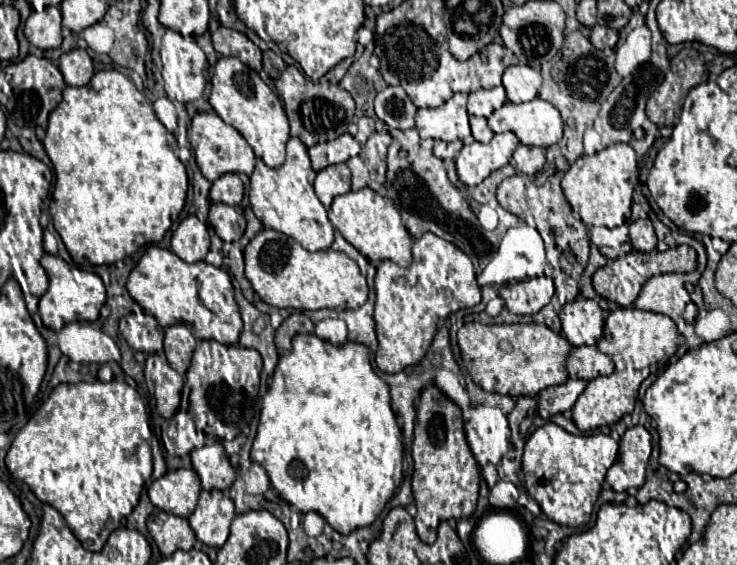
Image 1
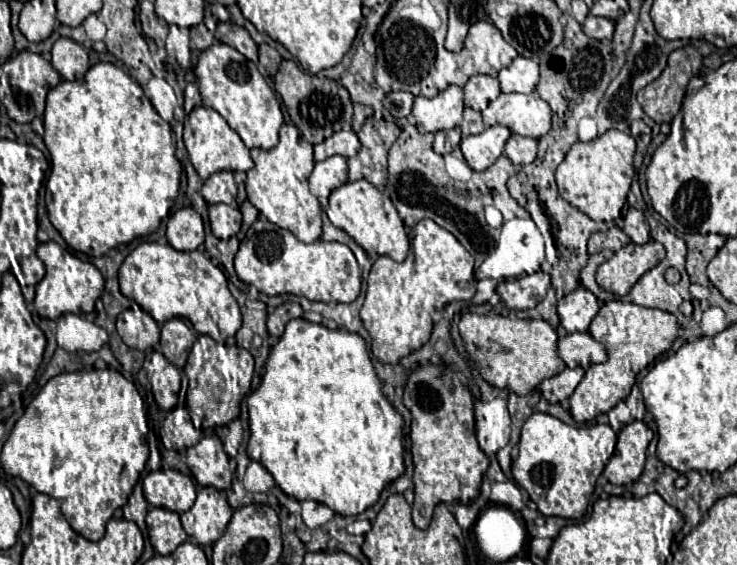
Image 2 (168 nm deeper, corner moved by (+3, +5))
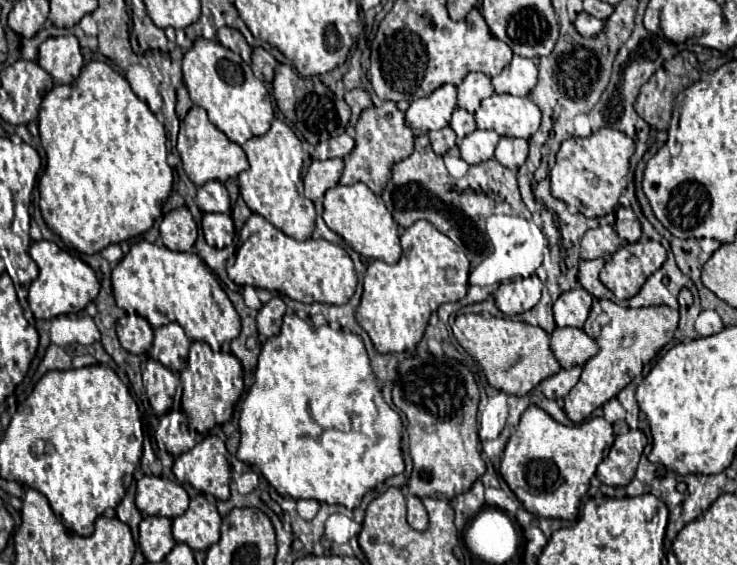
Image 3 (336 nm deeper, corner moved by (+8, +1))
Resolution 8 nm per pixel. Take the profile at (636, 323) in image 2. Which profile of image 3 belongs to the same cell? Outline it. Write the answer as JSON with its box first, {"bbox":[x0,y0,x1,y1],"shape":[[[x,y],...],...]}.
{"bbox":[564,299,678,423],"shape":[[[596,299],[584,325],[584,331],[598,343],[600,351],[596,353],[596,357],[590,357],[586,361],[580,381],[564,397],[566,415],[574,423],[580,423],[594,409],[616,397],[638,373],[642,373],[644,365],[650,363],[660,353],[660,349],[674,337],[676,327],[678,311],[668,305],[630,309],[608,299]]]}

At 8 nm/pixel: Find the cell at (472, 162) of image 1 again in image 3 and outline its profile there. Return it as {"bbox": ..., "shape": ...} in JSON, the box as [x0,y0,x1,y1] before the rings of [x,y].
{"bbox":[460,129,500,165],"shape":[[[476,129],[468,137],[464,137],[464,141],[460,143],[460,157],[470,165],[488,161],[494,157],[498,139],[500,139],[500,135],[496,131]]]}

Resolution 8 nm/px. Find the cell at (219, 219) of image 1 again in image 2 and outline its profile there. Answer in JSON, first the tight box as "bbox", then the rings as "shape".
{"bbox":[209,203,241,239],"shape":[[[215,203],[215,205],[209,205],[209,221],[215,237],[229,239],[241,227],[241,211],[237,205]]]}

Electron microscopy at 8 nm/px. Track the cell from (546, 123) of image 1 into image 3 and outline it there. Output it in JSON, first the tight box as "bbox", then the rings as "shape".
{"bbox":[476,93,540,139],"shape":[[[494,93],[476,111],[476,123],[478,129],[492,129],[498,135],[530,139],[540,127],[540,109],[528,97]]]}

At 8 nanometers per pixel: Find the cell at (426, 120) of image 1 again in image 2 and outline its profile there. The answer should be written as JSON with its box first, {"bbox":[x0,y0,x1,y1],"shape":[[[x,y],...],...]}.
{"bbox":[411,85,463,133],"shape":[[[449,85],[433,99],[415,97],[411,113],[421,133],[453,129],[463,121],[463,89],[457,85]]]}

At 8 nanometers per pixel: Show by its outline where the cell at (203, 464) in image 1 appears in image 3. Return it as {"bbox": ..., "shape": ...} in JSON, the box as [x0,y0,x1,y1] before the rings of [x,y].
{"bbox":[172,435,230,501],"shape":[[[208,435],[204,441],[196,443],[188,453],[182,453],[174,461],[172,471],[180,483],[190,483],[196,491],[200,491],[204,495],[212,495],[222,501],[226,501],[230,497],[230,465],[226,461],[226,445],[216,435]]]}

